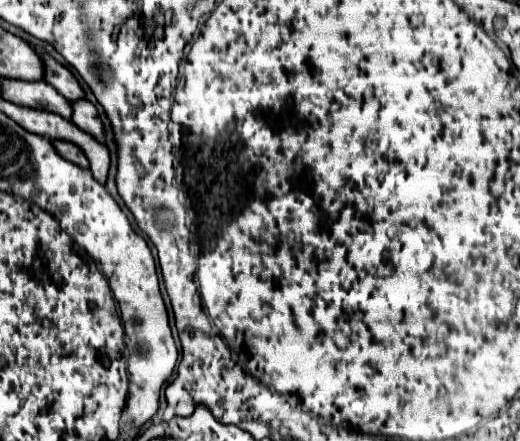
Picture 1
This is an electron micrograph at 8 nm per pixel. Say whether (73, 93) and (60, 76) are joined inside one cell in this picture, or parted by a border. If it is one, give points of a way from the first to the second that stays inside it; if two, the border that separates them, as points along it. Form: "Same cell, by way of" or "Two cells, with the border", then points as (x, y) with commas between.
Same cell, by way of (67, 86)

